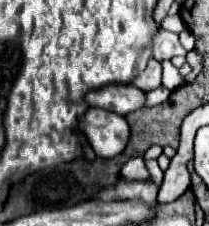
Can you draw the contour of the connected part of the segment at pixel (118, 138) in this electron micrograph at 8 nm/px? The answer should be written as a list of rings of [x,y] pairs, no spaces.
[[[88,108],[78,122],[96,156],[114,158],[124,150],[130,136],[130,128],[124,116],[104,108]]]

